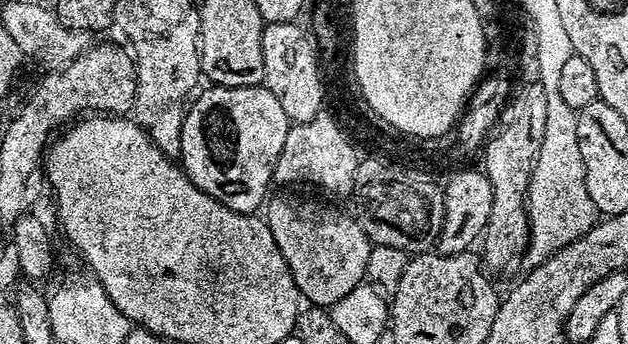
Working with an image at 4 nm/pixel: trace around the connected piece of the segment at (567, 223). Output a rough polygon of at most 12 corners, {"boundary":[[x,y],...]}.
{"boundary":[[549,120],[529,183],[529,266],[598,223],[573,120]]}

